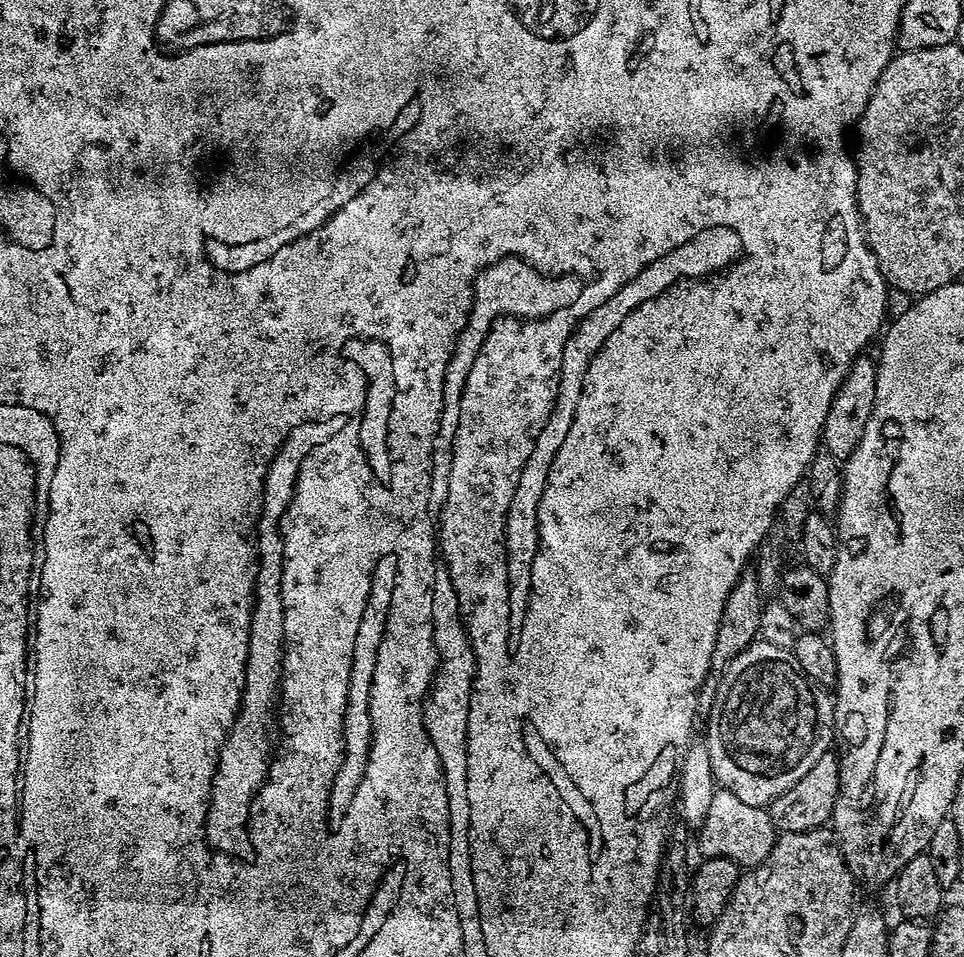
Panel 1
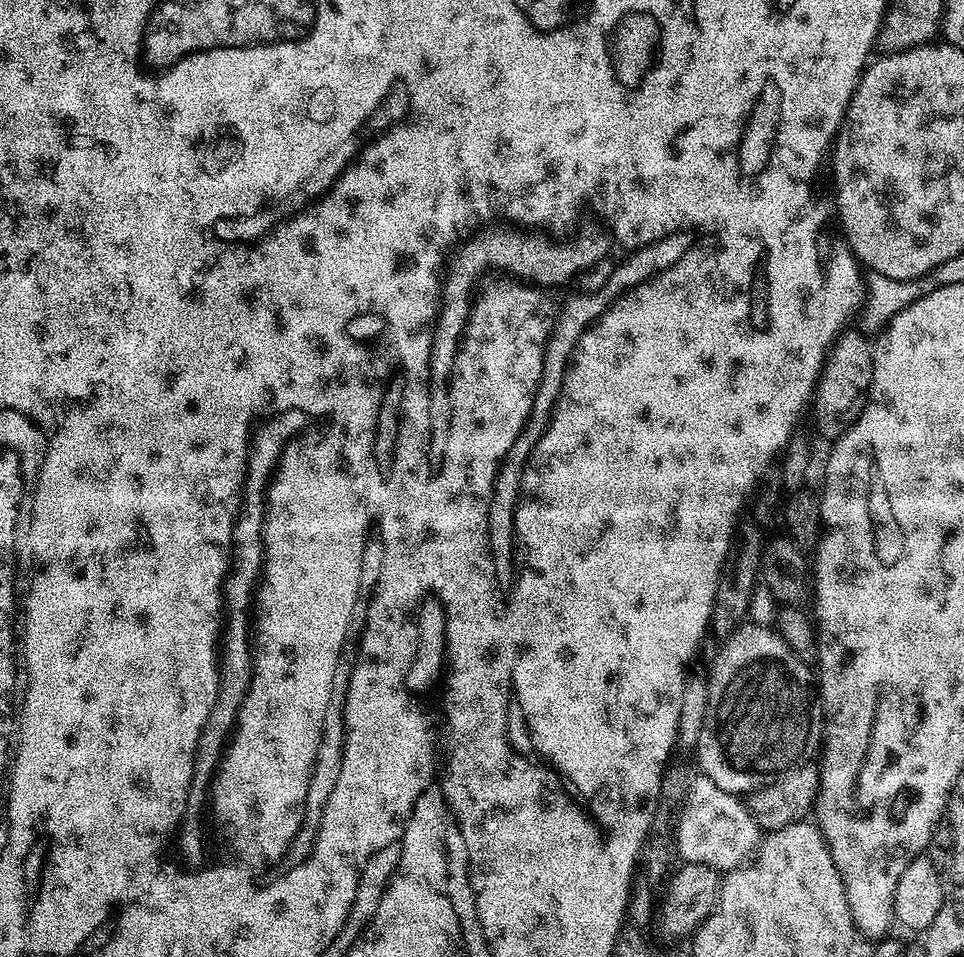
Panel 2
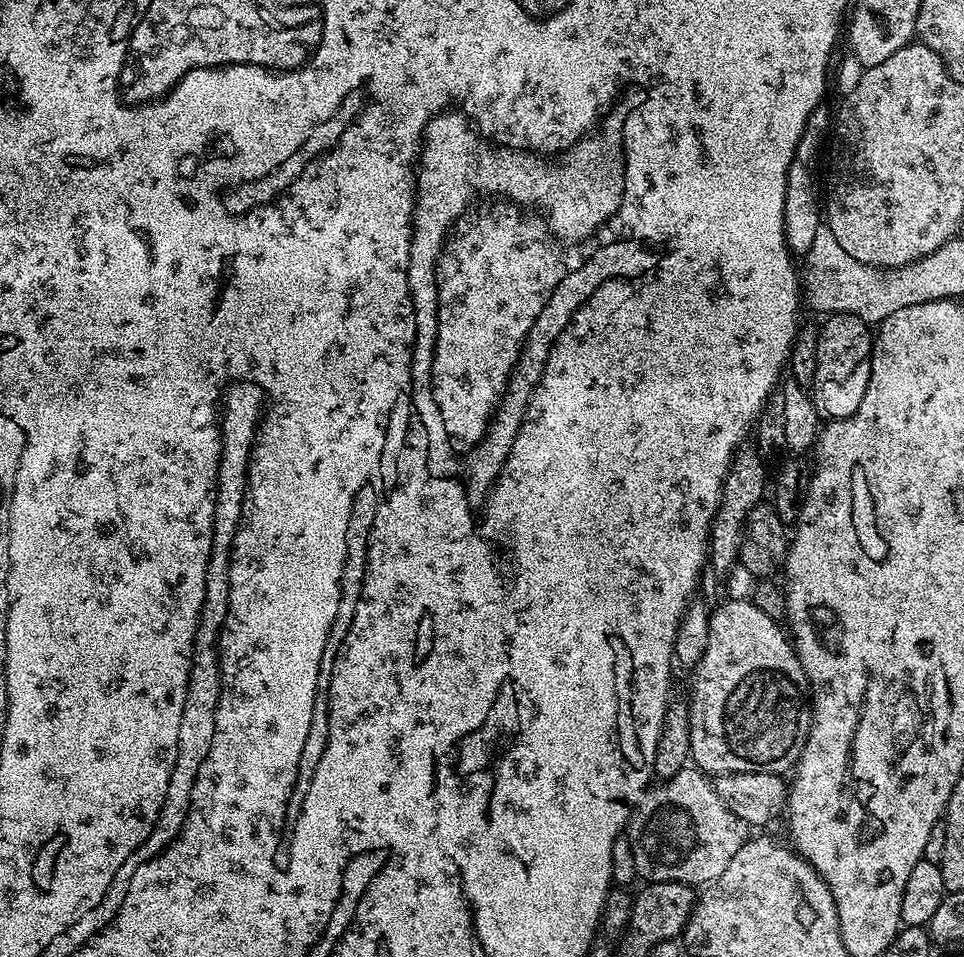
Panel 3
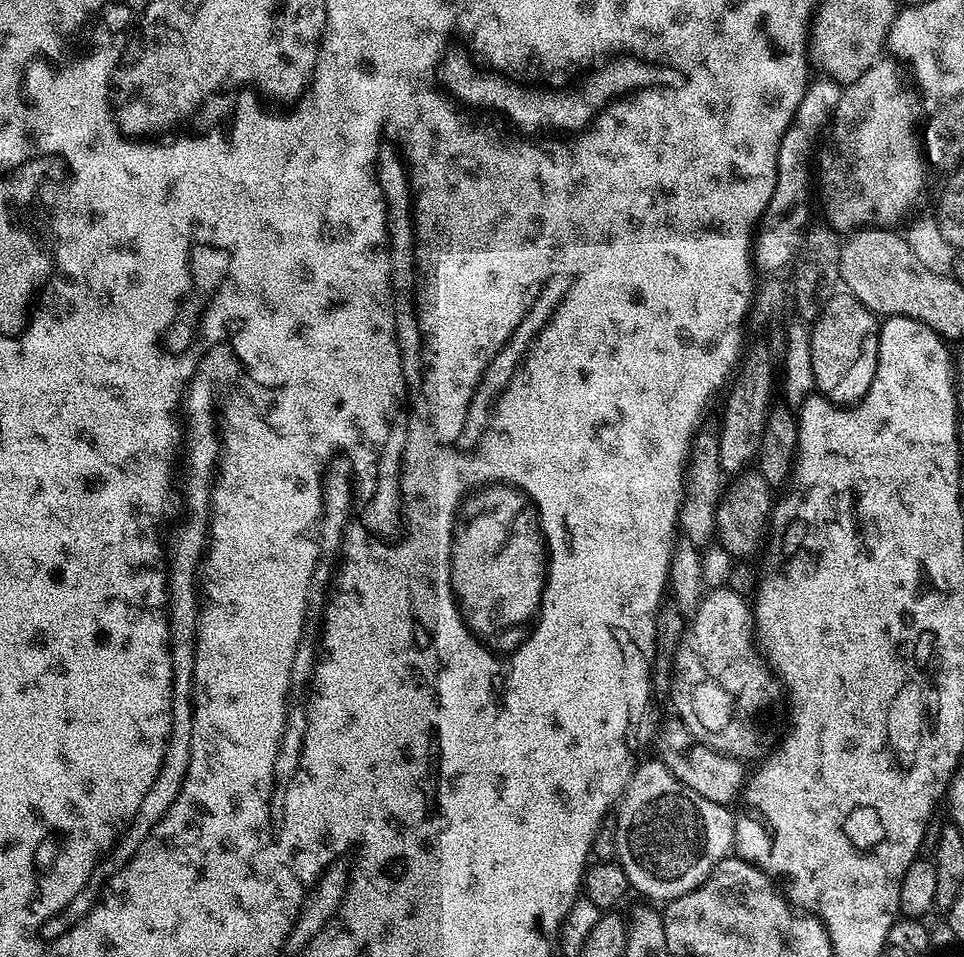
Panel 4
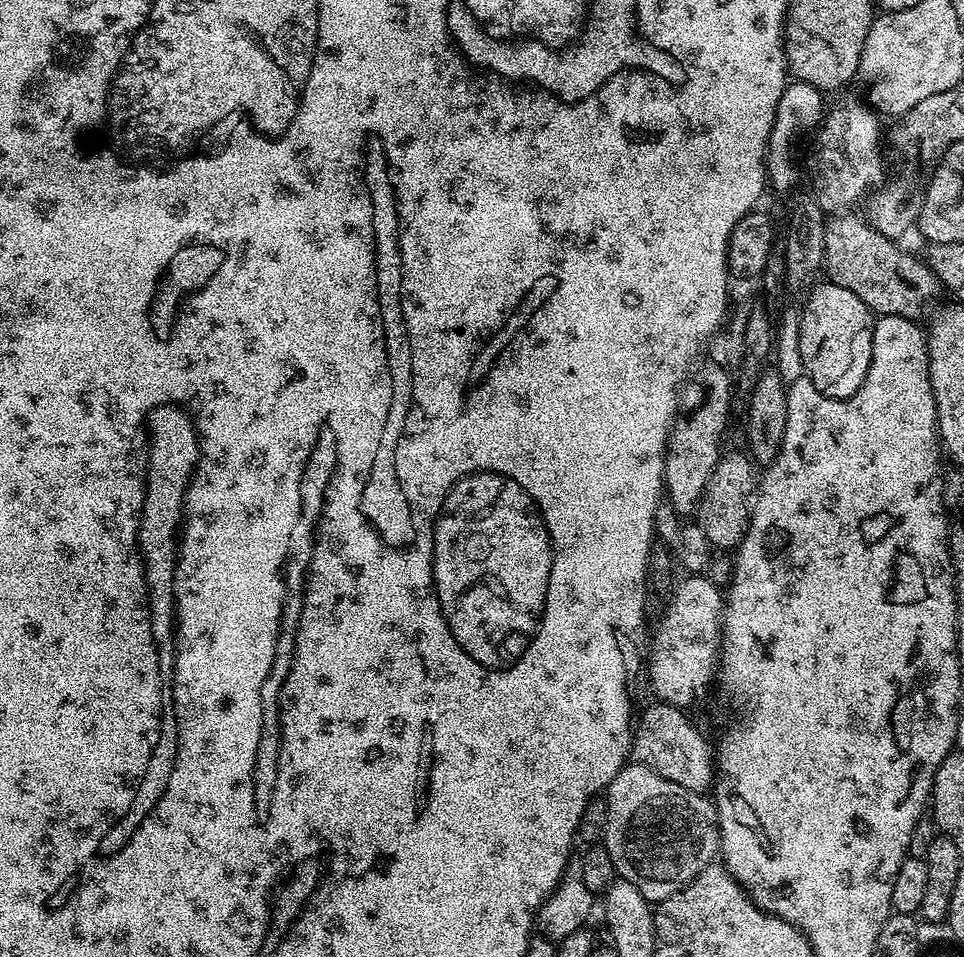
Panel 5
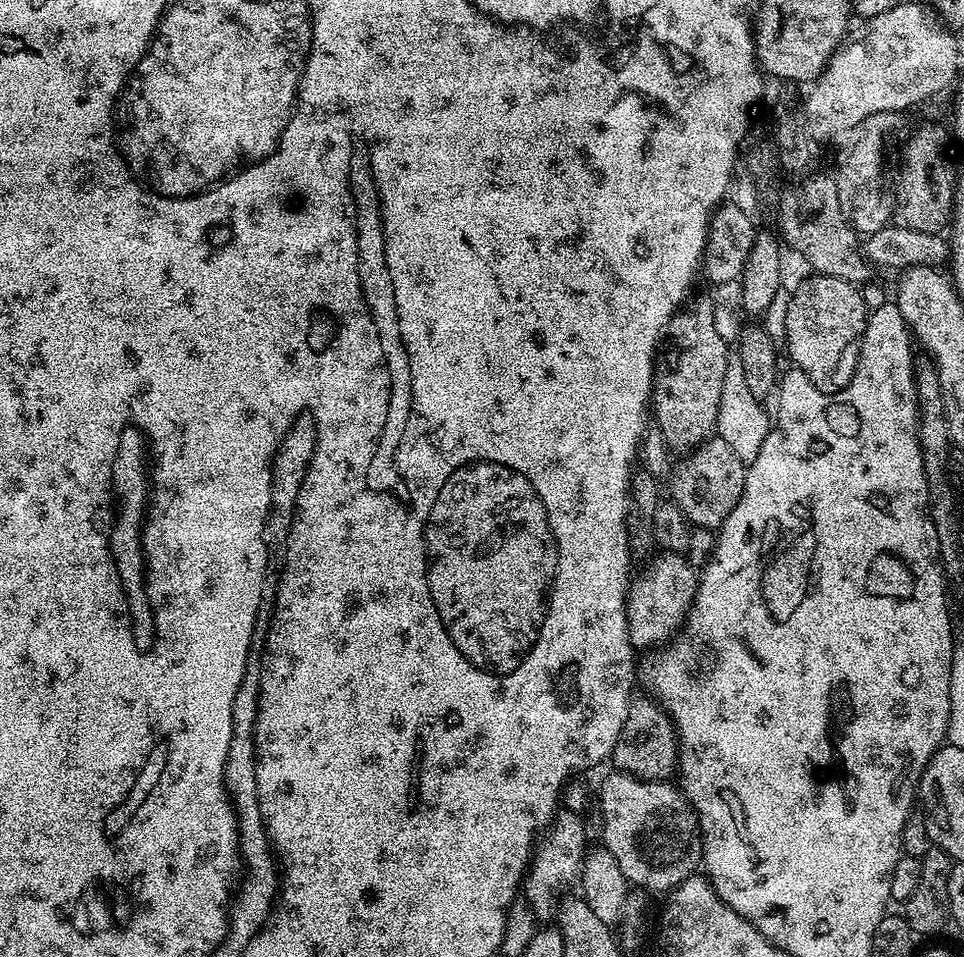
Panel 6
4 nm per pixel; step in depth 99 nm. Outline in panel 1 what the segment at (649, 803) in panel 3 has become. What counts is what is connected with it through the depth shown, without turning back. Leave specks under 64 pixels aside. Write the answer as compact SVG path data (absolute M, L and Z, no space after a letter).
M723 790L716 791L710 798L704 824L698 829L700 848L705 852L705 857L730 858L744 870L756 868L766 859L776 844L777 835L776 827L764 808L746 806L746 802Z

